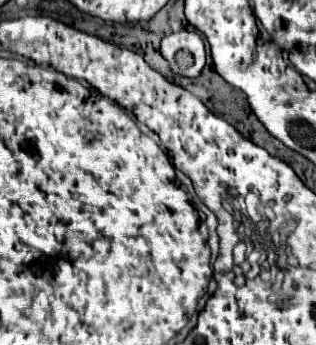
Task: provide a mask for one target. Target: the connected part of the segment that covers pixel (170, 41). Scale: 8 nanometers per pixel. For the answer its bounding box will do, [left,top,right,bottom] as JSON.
[161,29,205,79]

